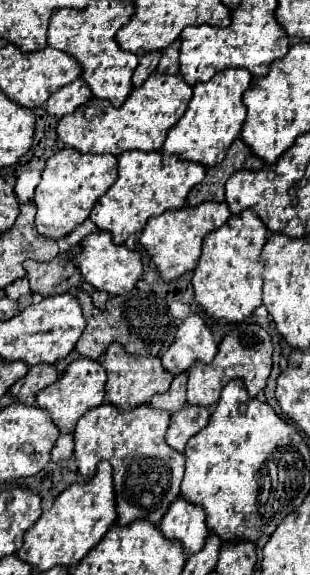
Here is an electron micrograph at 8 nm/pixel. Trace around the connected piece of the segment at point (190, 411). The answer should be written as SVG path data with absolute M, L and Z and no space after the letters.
M185 405L185 409L181 413L173 413L171 415L171 425L167 429L167 443L183 453L187 441L197 435L209 421L211 411L205 407L195 407L195 405Z

